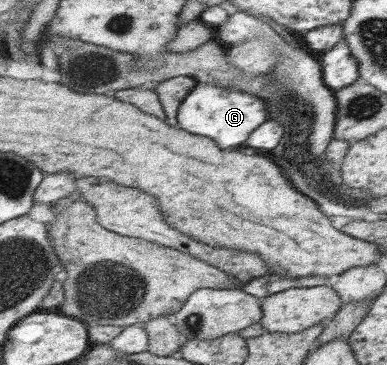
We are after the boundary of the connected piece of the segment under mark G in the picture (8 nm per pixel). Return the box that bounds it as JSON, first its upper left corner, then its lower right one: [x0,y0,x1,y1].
[179,82,268,148]

